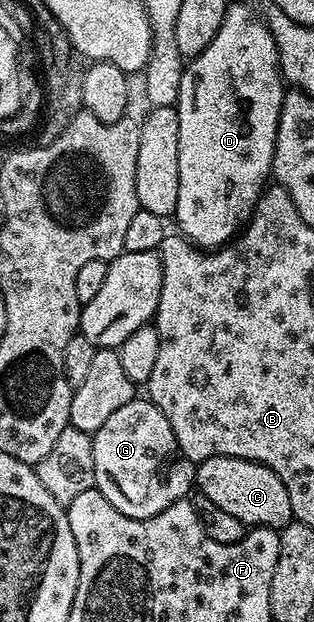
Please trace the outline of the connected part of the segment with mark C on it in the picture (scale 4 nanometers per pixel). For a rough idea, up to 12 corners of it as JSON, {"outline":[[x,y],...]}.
{"outline":[[219,454],[194,486],[248,528],[293,521],[272,470]]}

